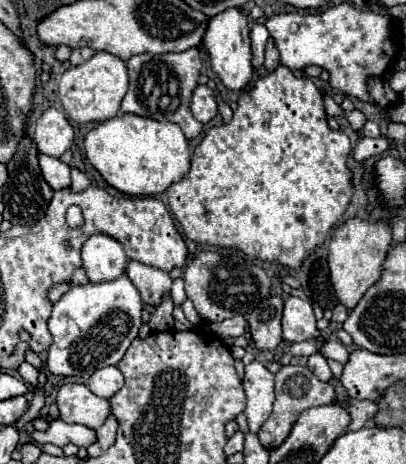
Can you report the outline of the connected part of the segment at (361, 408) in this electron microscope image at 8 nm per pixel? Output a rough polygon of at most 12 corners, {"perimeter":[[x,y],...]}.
{"perimeter":[[337,378],[329,384],[337,404],[351,414],[349,430],[361,430],[377,414],[371,400],[353,400]]}

